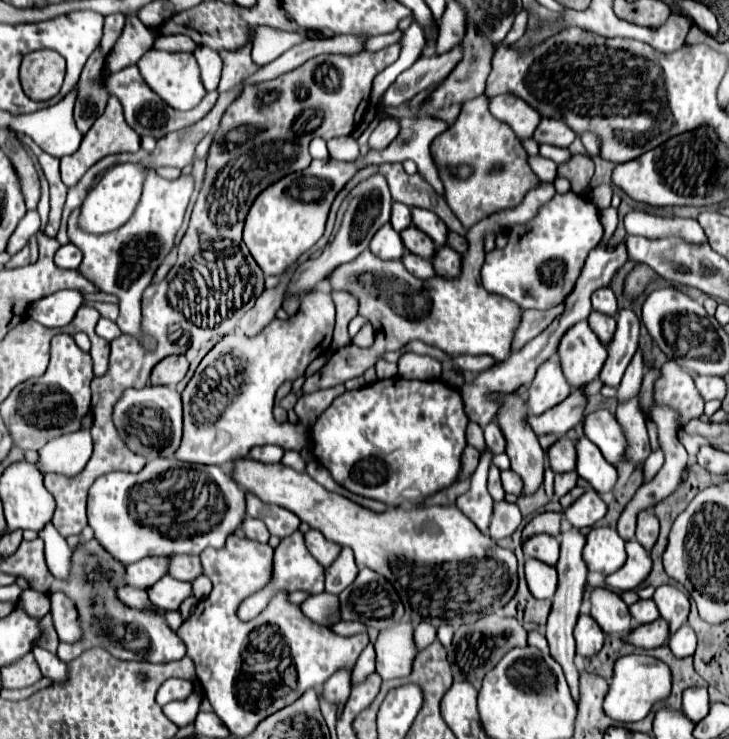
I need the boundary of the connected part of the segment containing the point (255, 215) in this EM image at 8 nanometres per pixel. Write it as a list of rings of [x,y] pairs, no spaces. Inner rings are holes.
[[[323,159],[313,161],[305,171],[297,171],[279,179],[273,187],[267,187],[245,219],[243,241],[251,251],[257,265],[263,269],[267,277],[283,275],[291,265],[299,261],[303,253],[307,253],[325,233],[327,215],[335,195],[347,185],[347,181],[359,171],[361,167],[353,163],[339,163],[337,159]],[[293,185],[299,189],[297,195],[291,193]]]

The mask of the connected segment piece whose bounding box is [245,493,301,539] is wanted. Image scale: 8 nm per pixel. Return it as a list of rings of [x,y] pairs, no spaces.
[[[245,493],[245,499],[247,499],[247,515],[255,517],[255,519],[261,519],[267,525],[271,535],[283,539],[283,537],[289,537],[293,531],[297,531],[301,521],[291,511],[287,511],[279,505],[263,503],[253,493]]]

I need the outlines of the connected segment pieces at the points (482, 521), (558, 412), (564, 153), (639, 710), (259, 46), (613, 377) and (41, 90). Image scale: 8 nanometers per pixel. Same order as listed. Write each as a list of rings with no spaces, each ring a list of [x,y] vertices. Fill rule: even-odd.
[[[485,447],[479,467],[473,473],[473,483],[469,489],[469,495],[461,495],[461,499],[457,499],[457,507],[477,525],[477,529],[483,535],[489,535],[489,523],[493,517],[493,499],[487,493],[487,469],[491,465],[493,453],[489,451],[489,447]]]
[[[575,391],[569,399],[565,399],[557,407],[551,407],[543,415],[529,415],[527,423],[537,437],[547,433],[555,433],[557,437],[561,437],[583,419],[583,409],[585,397],[581,395],[581,391]]]
[[[539,145],[539,153],[541,153],[541,157],[547,157],[547,159],[551,159],[551,161],[555,161],[557,165],[561,165],[561,163],[567,163],[567,161],[571,161],[571,151],[569,149],[561,149],[561,147],[553,147],[553,145]]]
[[[625,655],[619,657],[615,663],[613,681],[605,695],[603,711],[607,717],[619,723],[641,721],[651,711],[653,703],[657,703],[657,699],[665,699],[669,691],[671,691],[671,673],[665,663],[647,655]]]
[[[259,27],[253,39],[253,49],[251,49],[251,57],[255,65],[265,65],[269,61],[273,61],[277,55],[285,53],[291,45],[301,43],[303,39],[307,39],[307,35],[299,35],[299,33],[285,33],[279,29],[271,29],[271,27]]]
[[[623,309],[617,315],[617,335],[613,337],[613,343],[609,343],[609,359],[605,361],[605,367],[599,375],[599,379],[609,387],[619,387],[623,373],[631,361],[631,357],[637,351],[637,339],[639,339],[639,317],[633,309]]]
[[[51,49],[27,53],[21,63],[21,87],[33,101],[47,101],[61,89],[65,77],[65,59]]]

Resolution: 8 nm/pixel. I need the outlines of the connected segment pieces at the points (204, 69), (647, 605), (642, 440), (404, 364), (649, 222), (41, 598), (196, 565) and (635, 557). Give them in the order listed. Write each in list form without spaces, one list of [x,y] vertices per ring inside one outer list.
[[[197,47],[195,59],[201,69],[203,85],[207,87],[207,91],[215,91],[221,77],[221,57],[215,51],[209,51],[207,47]]]
[[[653,599],[649,601],[637,601],[635,605],[629,607],[633,619],[637,619],[637,625],[643,625],[643,623],[651,623],[655,619],[659,619],[659,611],[657,611],[657,605]]]
[[[639,395],[619,403],[615,417],[621,423],[621,427],[625,427],[625,435],[629,435],[629,443],[633,443],[633,455],[629,455],[627,461],[633,465],[643,463],[649,457],[651,447],[649,447],[649,435],[647,435],[645,415],[639,403]]]
[[[405,353],[399,359],[399,377],[403,379],[421,379],[421,381],[435,381],[441,375],[441,361],[429,355]]]
[[[631,211],[625,217],[625,229],[629,235],[643,235],[643,237],[665,237],[665,235],[681,235],[683,239],[701,241],[705,239],[703,231],[697,223],[689,223],[689,219],[681,217],[655,217],[643,211]]]
[[[27,589],[15,607],[25,607],[25,611],[29,611],[29,615],[37,615],[37,619],[41,619],[49,613],[51,601],[49,601],[49,595]]]
[[[171,555],[169,561],[173,563],[173,577],[179,581],[193,583],[199,575],[203,575],[201,561],[195,555]]]
[[[637,541],[627,543],[627,561],[625,565],[605,577],[605,585],[609,589],[621,589],[631,591],[635,589],[651,571],[651,557],[645,553],[645,549]]]

